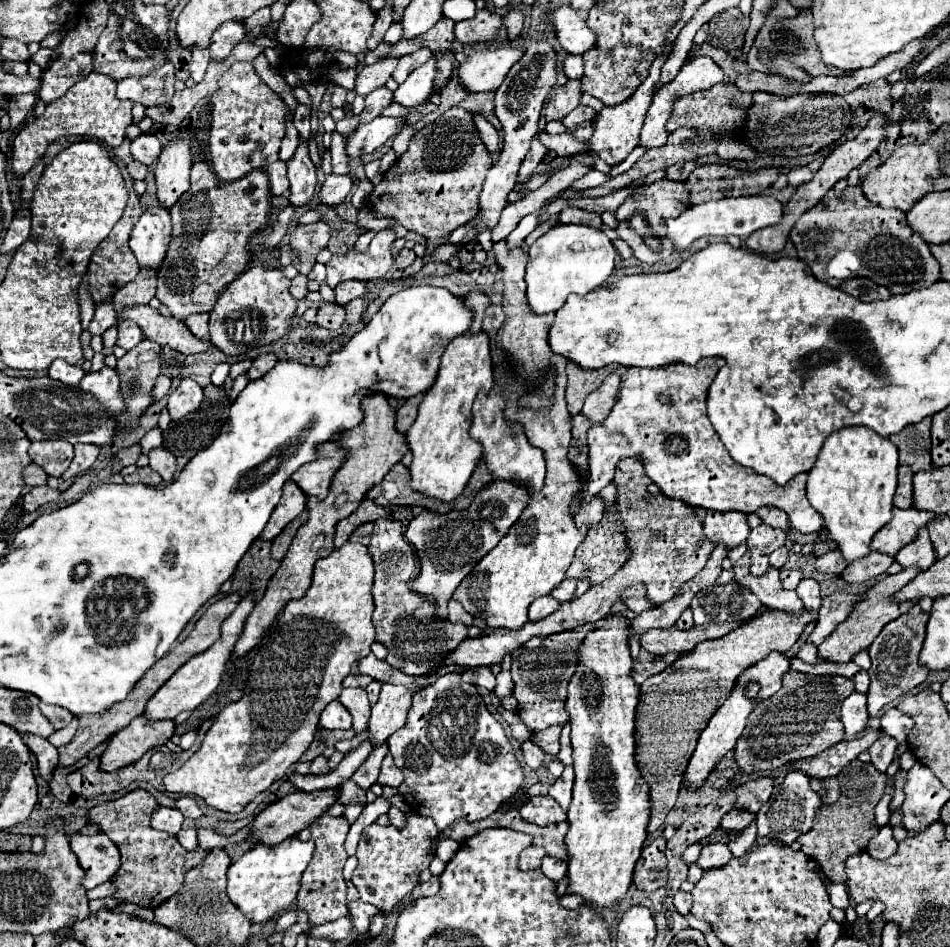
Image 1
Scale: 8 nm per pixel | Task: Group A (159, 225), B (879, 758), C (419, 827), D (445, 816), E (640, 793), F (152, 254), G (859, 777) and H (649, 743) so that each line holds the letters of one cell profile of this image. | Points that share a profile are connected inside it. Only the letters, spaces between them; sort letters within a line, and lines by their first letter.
A F
B
C
D
E
G
H

